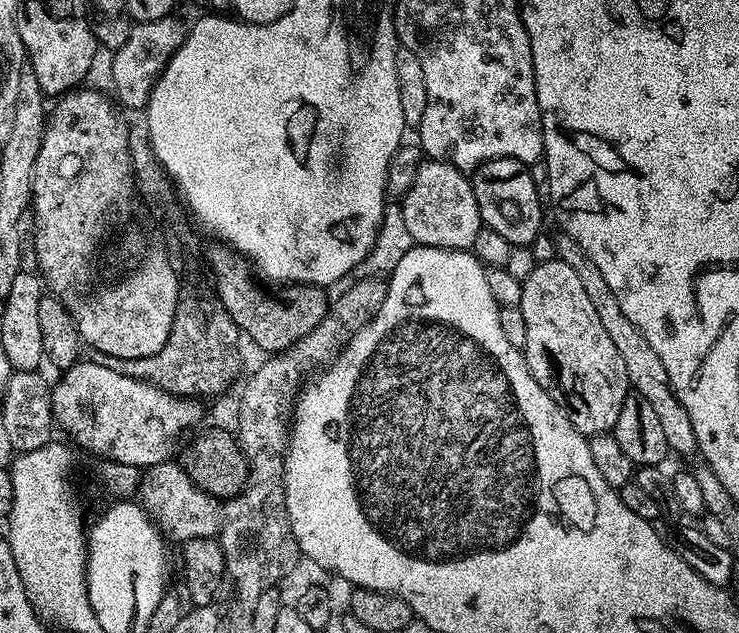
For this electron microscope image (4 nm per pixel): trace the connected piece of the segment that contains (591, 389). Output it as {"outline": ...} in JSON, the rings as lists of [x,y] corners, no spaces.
{"outline":[[[559,258],[537,264],[534,274],[522,281],[524,289],[518,307],[522,310],[522,318],[526,318],[526,346],[523,354],[528,363],[530,374],[550,394],[550,398],[570,418],[581,434],[586,437],[597,436],[599,432],[612,432],[618,422],[618,410],[622,410],[622,402],[630,395],[626,365],[623,364],[614,341],[602,327],[598,314],[594,314],[594,306],[582,282],[570,266]]]}

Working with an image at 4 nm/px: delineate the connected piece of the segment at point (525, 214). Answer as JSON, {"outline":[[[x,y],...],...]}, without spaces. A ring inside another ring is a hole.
{"outline":[[[494,158],[479,164],[470,179],[474,198],[478,202],[480,222],[483,227],[494,230],[514,246],[530,246],[540,231],[544,212],[540,209],[542,192],[536,189],[536,180],[522,162],[514,158]]]}

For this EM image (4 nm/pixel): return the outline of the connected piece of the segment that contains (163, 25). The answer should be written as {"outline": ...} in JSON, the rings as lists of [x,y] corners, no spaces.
{"outline":[[[175,15],[163,16],[161,20],[146,20],[137,23],[130,38],[123,46],[115,49],[112,60],[112,84],[116,87],[115,99],[128,108],[143,109],[148,102],[148,93],[160,76],[160,71],[168,65],[168,58],[178,50],[186,35],[185,25],[176,21]]]}

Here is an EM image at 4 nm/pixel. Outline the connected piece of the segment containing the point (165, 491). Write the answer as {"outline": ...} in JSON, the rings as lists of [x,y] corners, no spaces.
{"outline":[[[169,462],[167,464],[156,464],[154,469],[154,476],[150,476],[150,482],[154,486],[154,490],[150,488],[138,488],[138,494],[150,494],[150,506],[142,506],[144,511],[151,516],[156,523],[156,527],[164,533],[169,541],[183,542],[190,538],[213,538],[219,533],[222,523],[222,508],[218,503],[216,497],[208,492],[201,490],[197,484],[192,481],[183,467],[179,463]]]}

